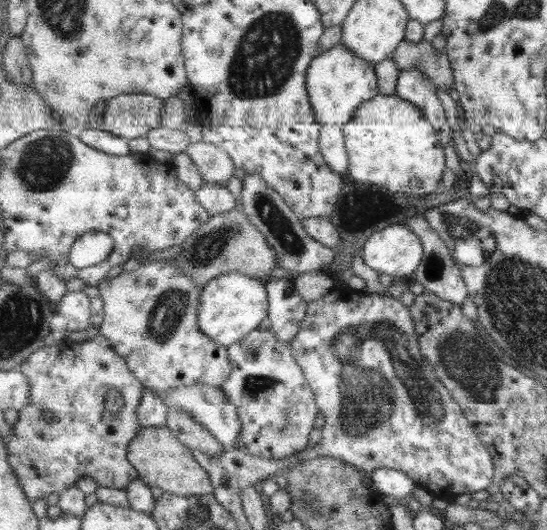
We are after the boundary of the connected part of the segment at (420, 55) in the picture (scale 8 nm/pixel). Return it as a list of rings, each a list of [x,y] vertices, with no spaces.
[[[405,39],[400,42],[392,58],[401,70],[416,68],[423,71],[440,90],[455,87],[455,70],[450,57],[444,49],[434,49],[432,42],[416,43]]]

